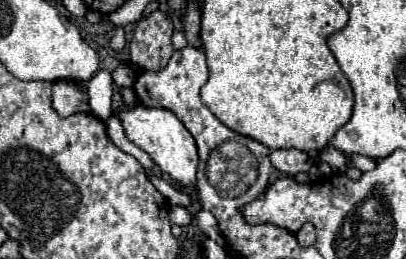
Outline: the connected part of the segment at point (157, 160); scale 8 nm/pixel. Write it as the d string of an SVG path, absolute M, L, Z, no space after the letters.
M123 107L119 113L119 119L125 127L125 133L129 141L133 141L137 147L141 147L153 163L167 173L175 183L181 187L195 187L197 183L197 167L199 167L199 155L193 135L185 129L185 125L167 109L151 109L151 107Z

